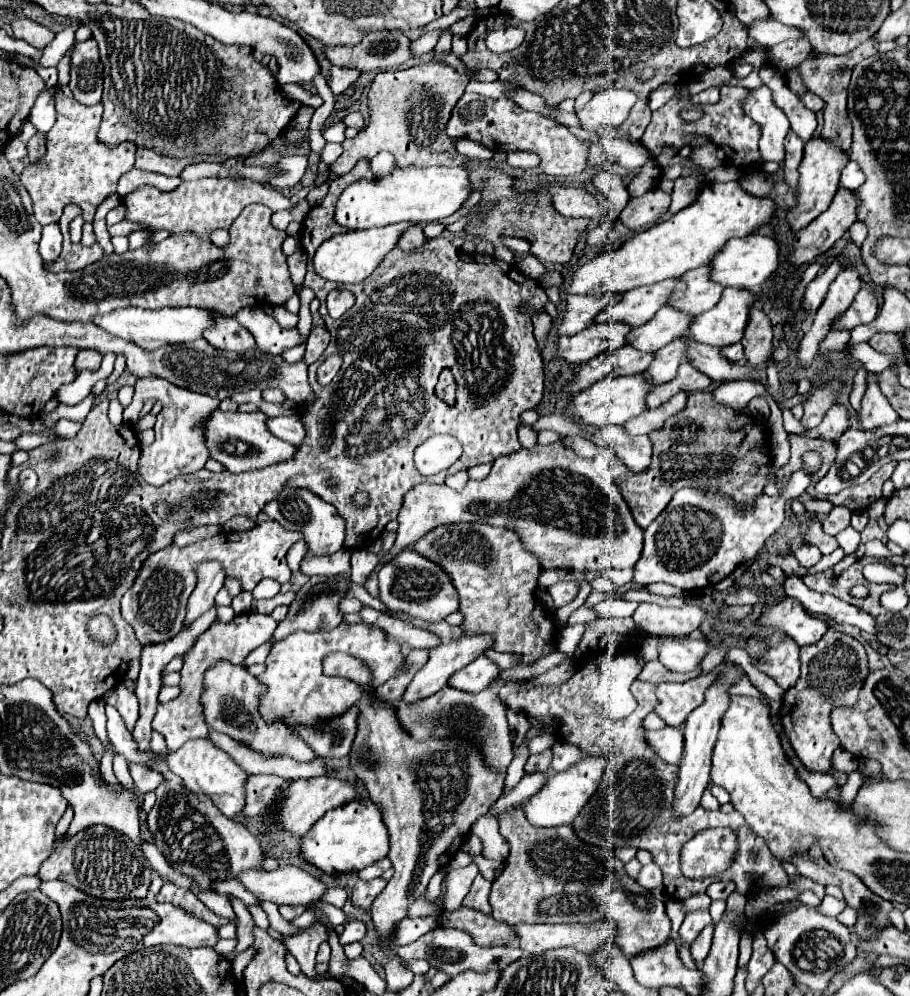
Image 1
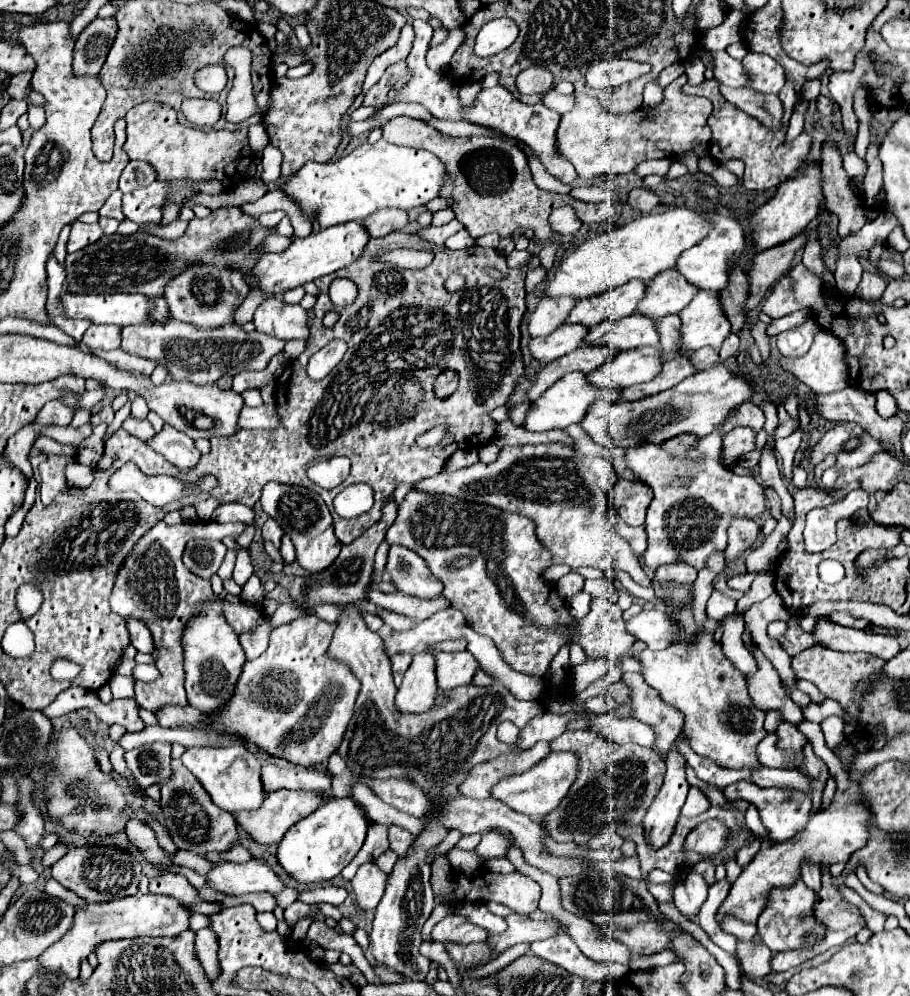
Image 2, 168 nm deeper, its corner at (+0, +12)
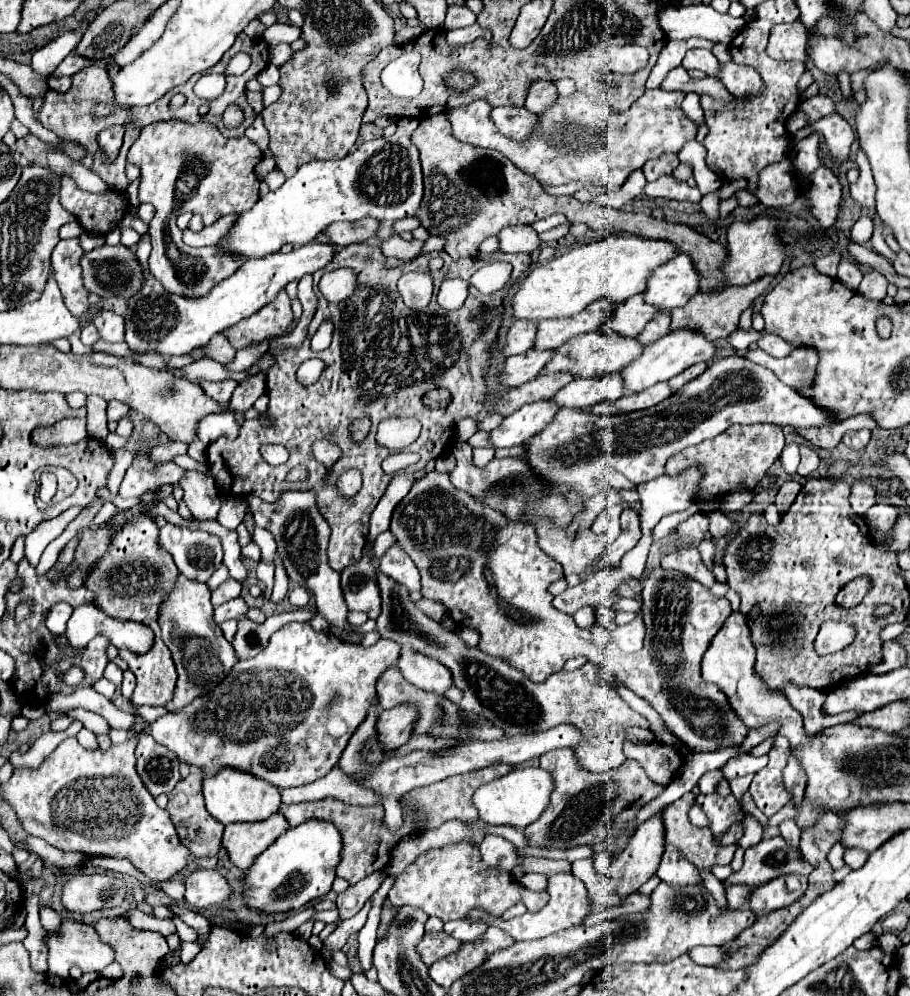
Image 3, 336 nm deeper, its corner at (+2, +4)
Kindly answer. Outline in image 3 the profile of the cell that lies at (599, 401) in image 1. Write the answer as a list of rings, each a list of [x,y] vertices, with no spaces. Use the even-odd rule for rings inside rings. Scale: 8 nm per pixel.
[[[552,399],[524,405],[516,413],[508,415],[500,427],[490,431],[490,441],[494,447],[522,445],[540,431],[544,431],[554,421],[558,411],[560,407]]]

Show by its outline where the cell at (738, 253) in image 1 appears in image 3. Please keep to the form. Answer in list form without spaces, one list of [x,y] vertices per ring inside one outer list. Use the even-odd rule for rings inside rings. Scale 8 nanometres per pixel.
[[[680,253],[674,261],[658,267],[646,285],[646,301],[666,311],[686,305],[700,291],[700,275],[690,255]]]

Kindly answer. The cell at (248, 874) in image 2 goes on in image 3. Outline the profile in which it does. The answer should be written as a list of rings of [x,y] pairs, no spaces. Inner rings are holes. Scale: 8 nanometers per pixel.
[[[198,869],[186,877],[186,901],[196,907],[214,907],[232,895],[232,887],[224,875],[214,869]]]

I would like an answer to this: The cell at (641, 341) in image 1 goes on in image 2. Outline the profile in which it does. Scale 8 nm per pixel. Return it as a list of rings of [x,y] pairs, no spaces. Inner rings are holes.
[[[638,313],[620,321],[602,321],[588,329],[584,345],[608,345],[612,351],[628,351],[636,347],[658,345],[654,321]]]

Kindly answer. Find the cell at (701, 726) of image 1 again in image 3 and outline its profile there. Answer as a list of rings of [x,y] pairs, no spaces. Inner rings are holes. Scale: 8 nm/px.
[[[660,809],[656,815],[652,815],[648,821],[644,821],[636,833],[630,837],[628,845],[624,847],[624,851],[620,855],[616,855],[612,859],[612,867],[608,873],[608,879],[612,881],[614,889],[622,895],[630,895],[634,891],[638,891],[640,885],[644,885],[658,869],[660,865],[660,857],[664,853],[664,845],[666,845],[666,827],[664,827],[664,809]]]

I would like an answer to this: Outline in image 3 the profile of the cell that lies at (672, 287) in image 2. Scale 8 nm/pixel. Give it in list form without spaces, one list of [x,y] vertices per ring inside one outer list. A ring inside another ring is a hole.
[[[640,293],[618,303],[614,313],[610,313],[606,323],[602,325],[602,331],[620,333],[624,337],[636,337],[646,327],[646,323],[658,313],[664,313],[664,311],[656,305],[646,303],[644,295]]]

